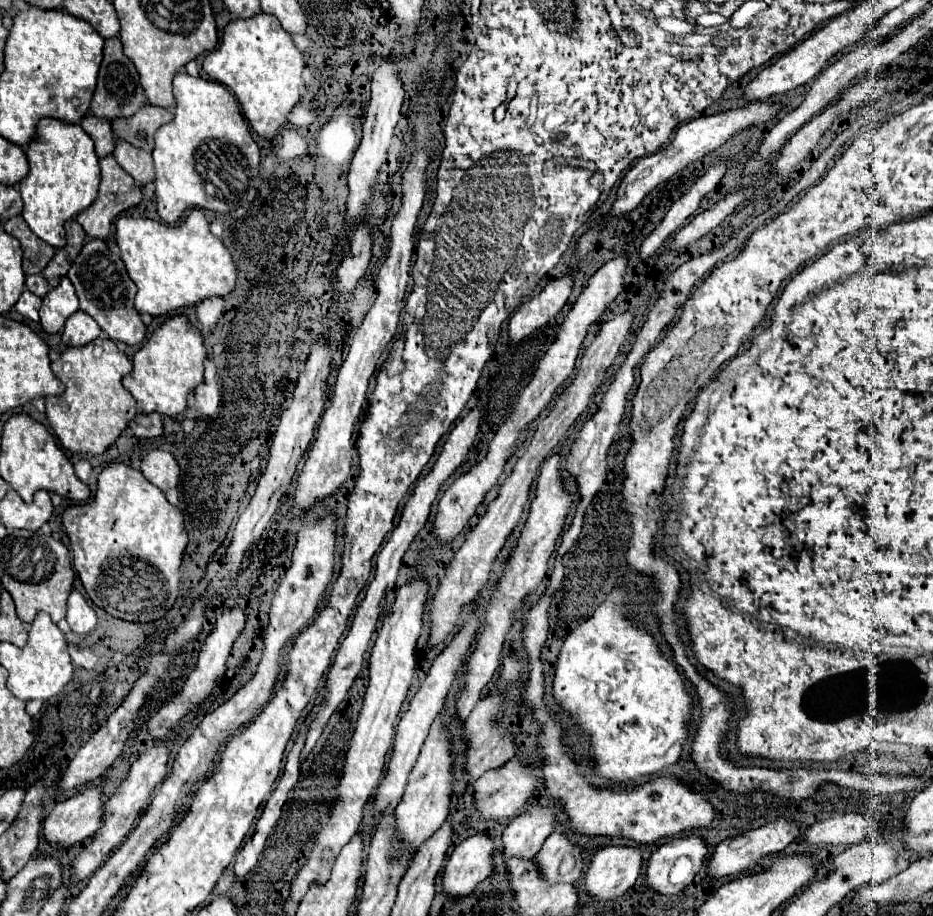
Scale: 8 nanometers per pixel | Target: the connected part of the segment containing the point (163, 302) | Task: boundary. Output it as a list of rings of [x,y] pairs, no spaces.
[[[192,208],[186,216],[182,216],[180,224],[160,224],[150,218],[134,218],[134,216],[120,216],[114,224],[116,244],[120,248],[122,262],[138,286],[138,294],[134,298],[134,306],[138,312],[146,312],[152,316],[166,314],[178,310],[186,304],[198,304],[210,296],[226,296],[234,290],[236,284],[236,266],[232,262],[230,252],[226,246],[208,230],[208,220],[200,208]]]

